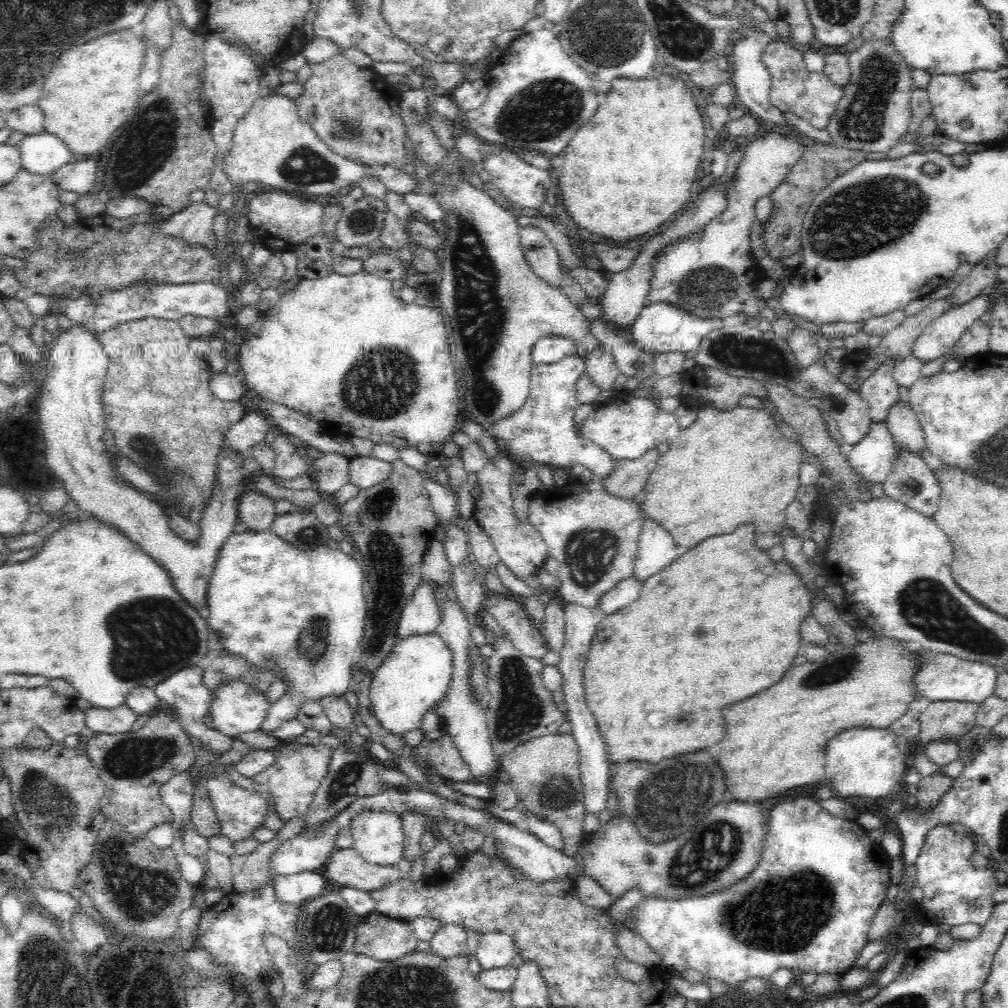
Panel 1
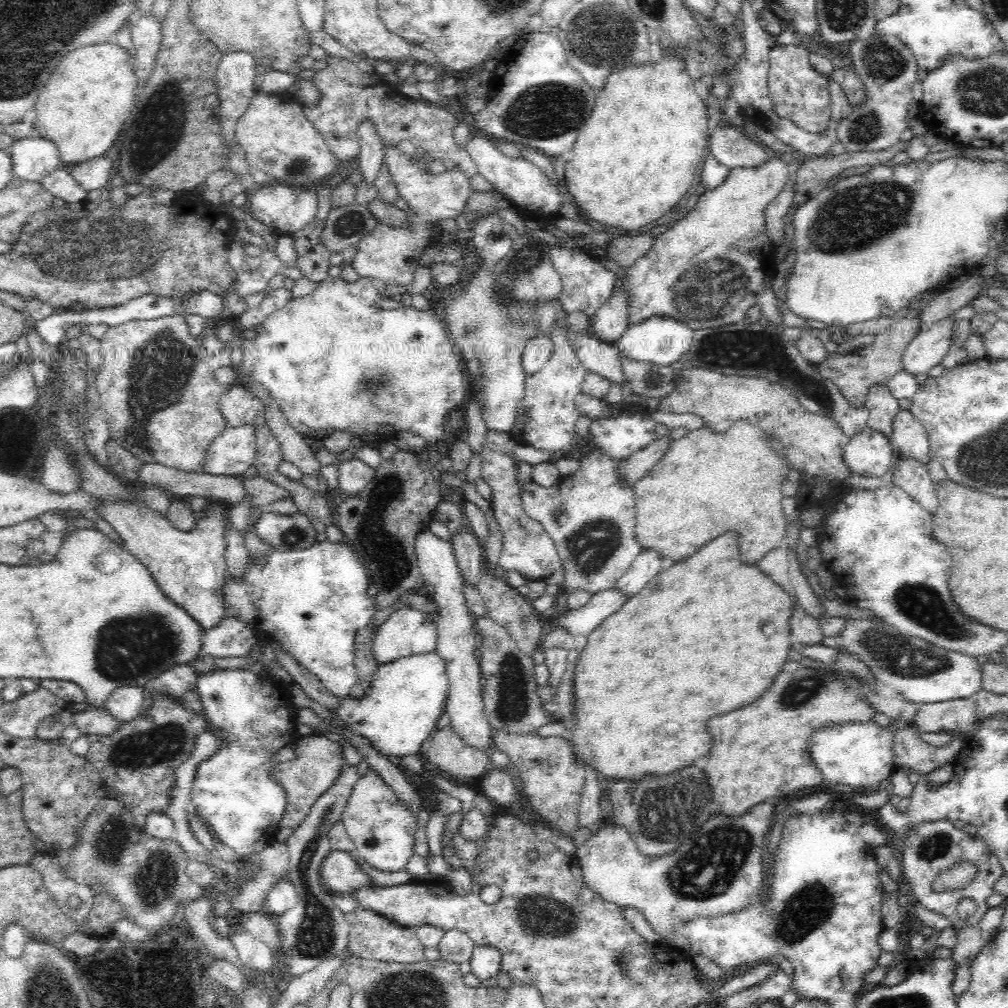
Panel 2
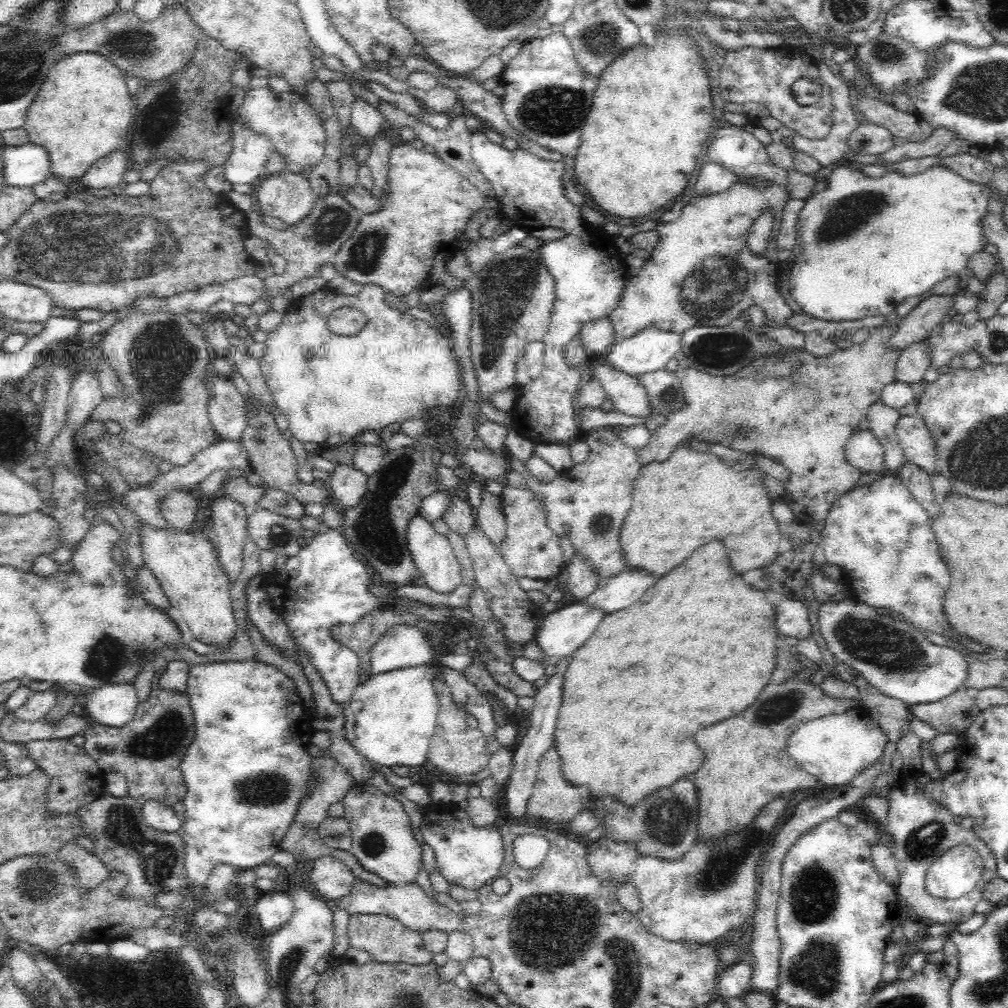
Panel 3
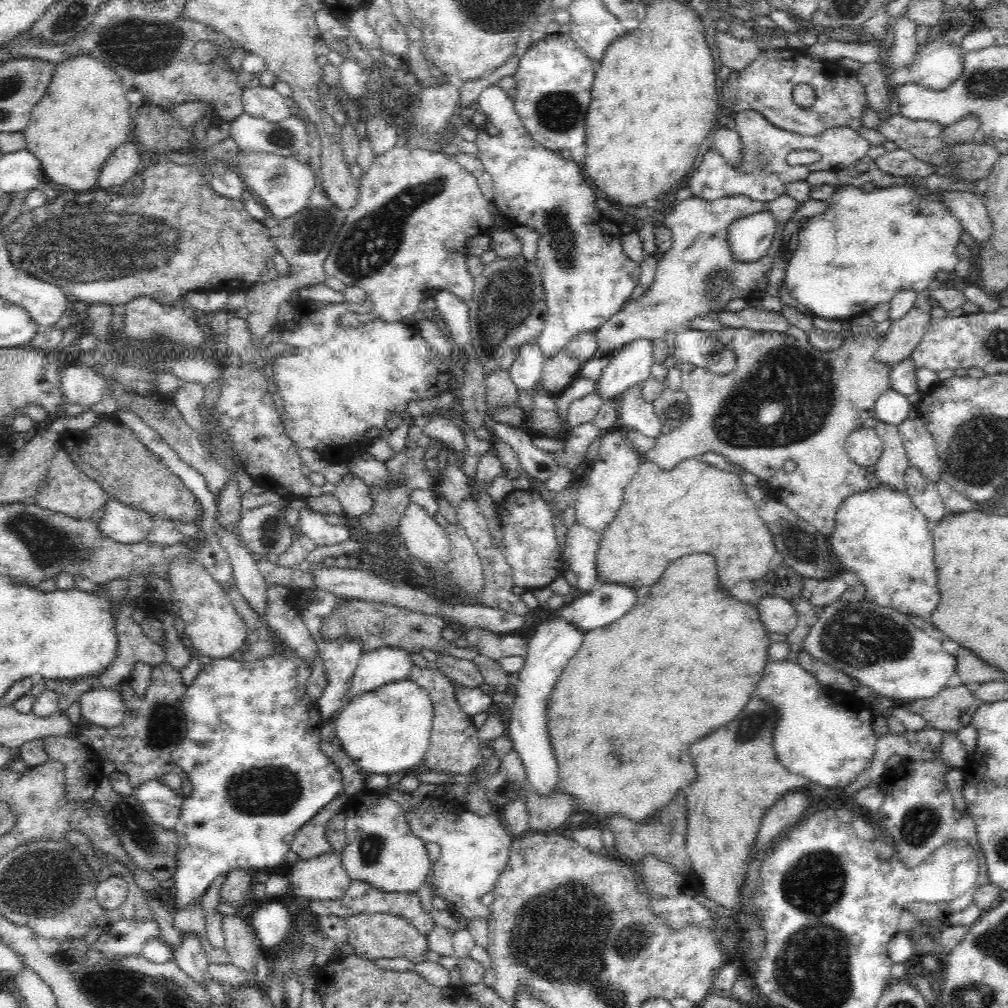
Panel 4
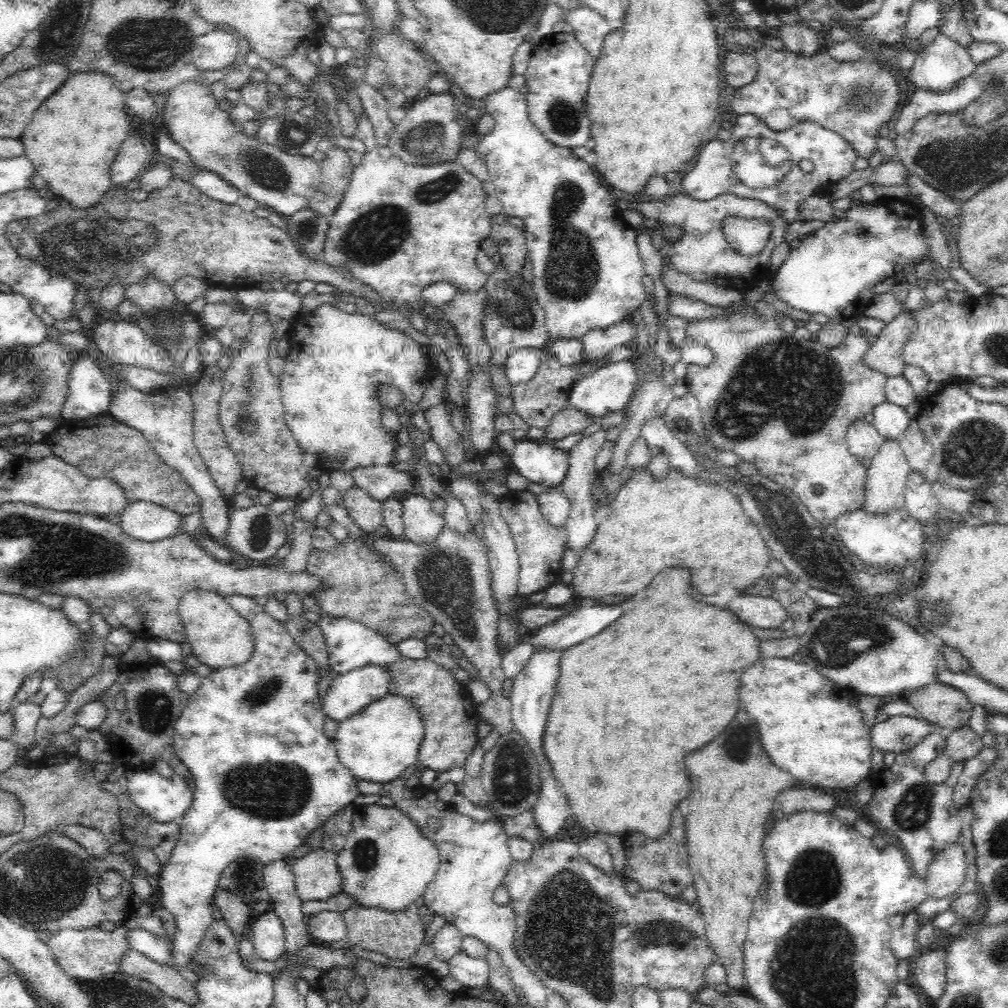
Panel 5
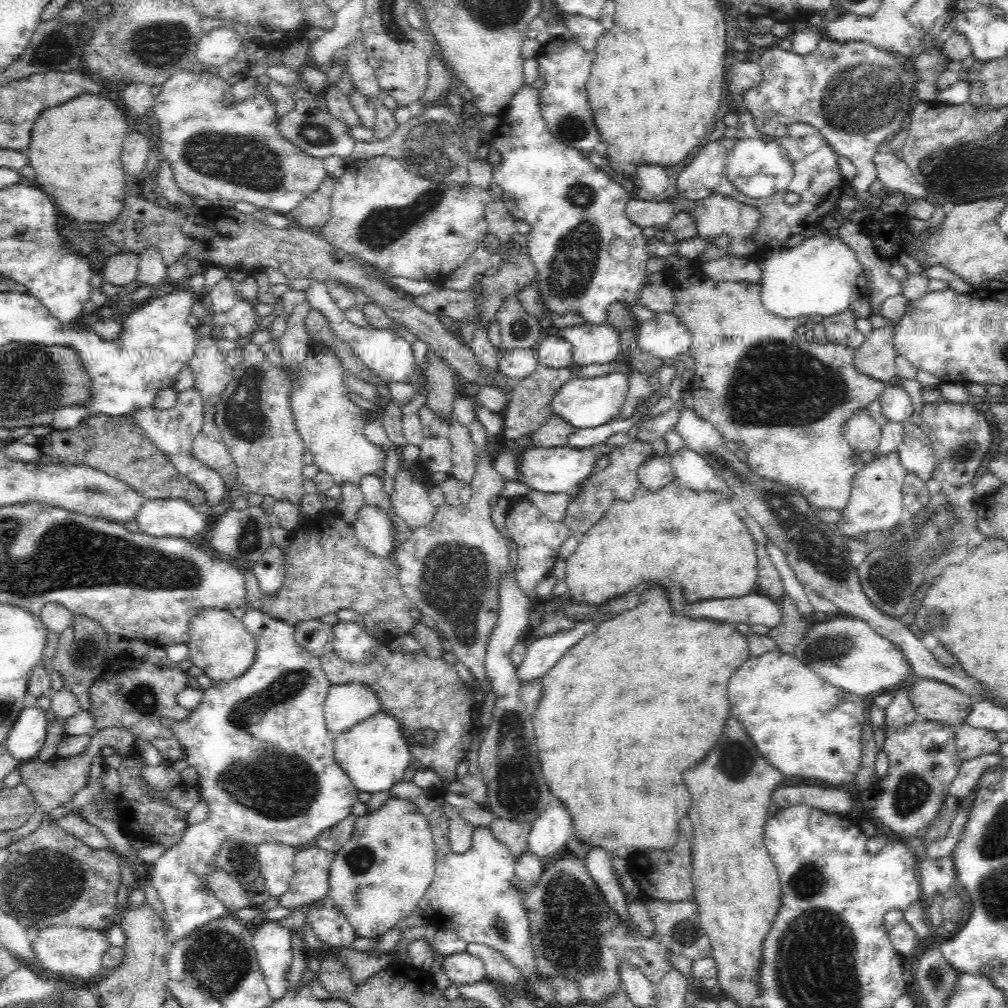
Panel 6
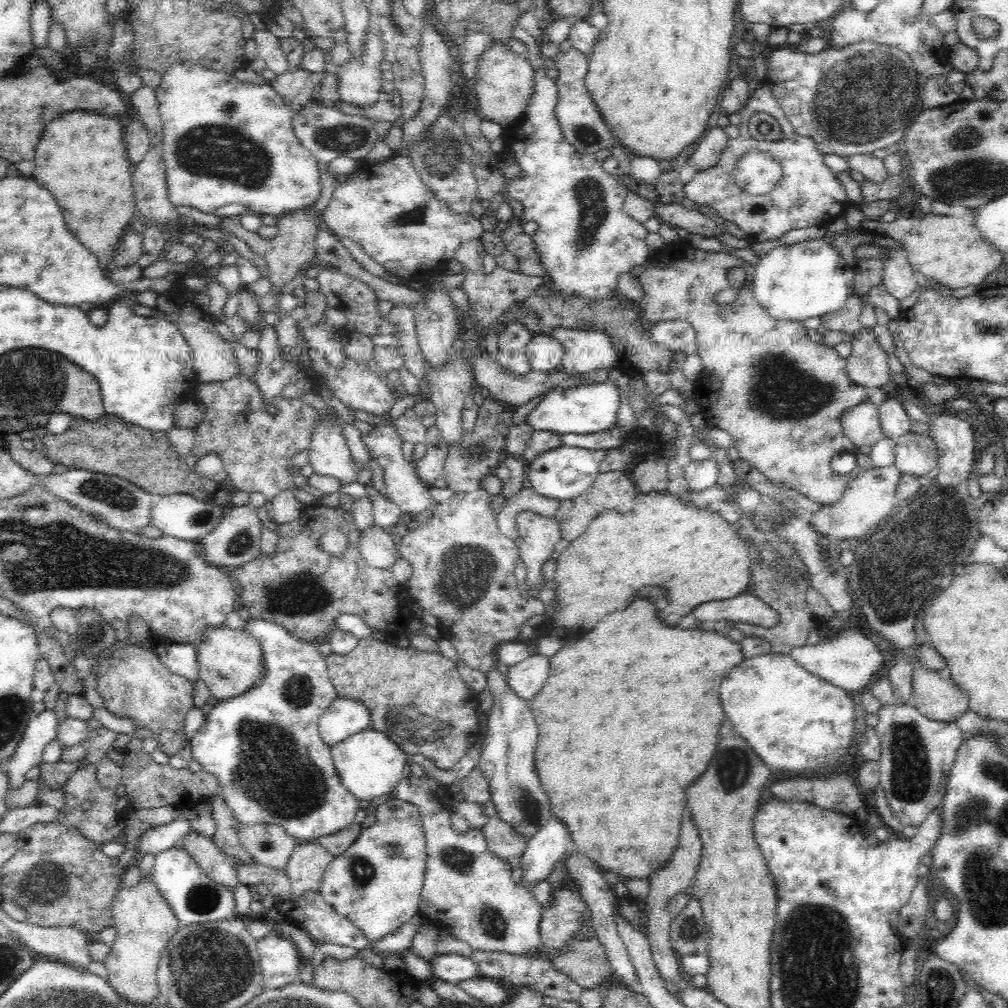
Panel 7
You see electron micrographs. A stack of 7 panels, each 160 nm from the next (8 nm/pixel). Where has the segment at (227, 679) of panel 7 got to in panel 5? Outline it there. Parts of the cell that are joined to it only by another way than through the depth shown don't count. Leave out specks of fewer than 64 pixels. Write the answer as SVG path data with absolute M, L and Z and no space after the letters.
M191 589L182 594L178 608L185 640L190 642L191 652L200 662L212 668L226 668L250 658L255 644L249 622L224 596L210 590Z

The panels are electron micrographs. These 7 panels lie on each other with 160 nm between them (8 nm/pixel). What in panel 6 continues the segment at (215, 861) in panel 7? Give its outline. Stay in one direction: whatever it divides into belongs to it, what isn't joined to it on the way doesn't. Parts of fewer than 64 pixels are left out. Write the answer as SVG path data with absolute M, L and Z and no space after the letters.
M218 867L209 874L209 890L224 904L230 916L236 916L239 910L252 904L248 888L244 888L238 880Z

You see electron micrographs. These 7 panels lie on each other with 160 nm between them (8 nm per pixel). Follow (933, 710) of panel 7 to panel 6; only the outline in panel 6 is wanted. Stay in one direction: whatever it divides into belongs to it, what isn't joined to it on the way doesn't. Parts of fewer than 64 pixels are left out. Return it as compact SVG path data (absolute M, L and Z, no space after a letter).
M930 679L910 684L908 697L920 720L951 727L967 722L974 700L950 685Z

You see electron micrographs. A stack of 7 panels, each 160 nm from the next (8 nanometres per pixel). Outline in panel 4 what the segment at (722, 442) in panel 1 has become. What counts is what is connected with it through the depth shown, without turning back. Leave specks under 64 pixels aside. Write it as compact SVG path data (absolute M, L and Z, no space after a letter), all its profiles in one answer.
M696 457L670 470L643 460L624 489L618 514L599 542L599 584L652 586L668 564L694 552L712 552L716 556L720 586L731 590L744 580L762 578L770 570L777 548L737 471L720 469Z

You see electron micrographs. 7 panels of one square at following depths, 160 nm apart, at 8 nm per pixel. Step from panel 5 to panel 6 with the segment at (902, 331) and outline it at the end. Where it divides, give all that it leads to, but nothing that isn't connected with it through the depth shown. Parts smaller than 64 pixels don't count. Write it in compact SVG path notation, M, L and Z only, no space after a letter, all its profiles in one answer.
M898 324L873 329L854 357L856 371L891 384L897 381L894 334Z

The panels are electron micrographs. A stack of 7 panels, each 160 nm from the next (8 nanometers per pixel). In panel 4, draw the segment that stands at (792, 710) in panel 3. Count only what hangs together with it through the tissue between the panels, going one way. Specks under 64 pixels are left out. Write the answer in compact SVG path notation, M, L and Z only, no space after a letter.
M752 698L738 718L690 748L698 776L696 782L684 788L688 800L686 853L692 872L700 879L701 892L726 908L734 908L740 902L746 862L762 816L786 794L808 784L804 776L790 774L778 762L772 748L776 722L762 722L762 718L778 718L778 710L760 698Z

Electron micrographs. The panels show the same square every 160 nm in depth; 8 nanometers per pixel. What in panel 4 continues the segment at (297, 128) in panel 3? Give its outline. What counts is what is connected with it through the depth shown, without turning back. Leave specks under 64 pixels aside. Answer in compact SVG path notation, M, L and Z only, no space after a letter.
M273 86L242 87L241 102L243 113L254 118L263 118L272 124L278 124L295 116L292 114L295 101L291 96L282 96Z

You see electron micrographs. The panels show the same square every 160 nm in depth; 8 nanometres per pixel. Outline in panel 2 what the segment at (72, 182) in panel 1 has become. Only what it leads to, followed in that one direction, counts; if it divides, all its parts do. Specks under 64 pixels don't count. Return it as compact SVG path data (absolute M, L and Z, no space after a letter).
M106 156L94 160L88 159L88 162L78 162L68 167L72 179L86 192L102 188L111 179L110 170L112 170L112 160Z

